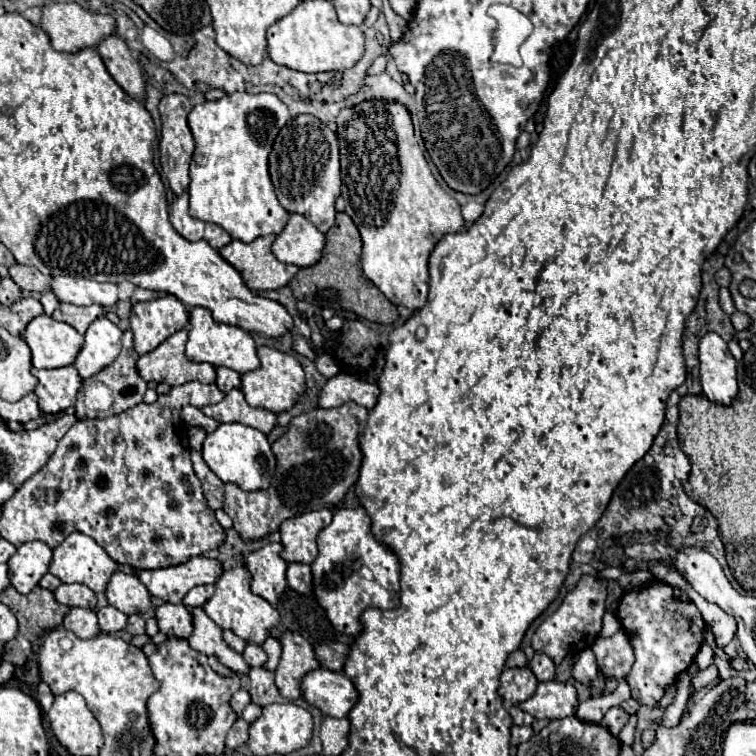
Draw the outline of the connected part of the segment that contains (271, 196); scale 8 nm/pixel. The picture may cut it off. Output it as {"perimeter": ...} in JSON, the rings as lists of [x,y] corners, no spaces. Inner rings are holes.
{"perimeter":[[[233,92],[219,100],[205,100],[189,112],[187,122],[195,140],[189,168],[189,210],[193,218],[217,224],[241,242],[283,230],[289,212],[273,192],[267,156],[287,120],[289,110],[275,94]]]}

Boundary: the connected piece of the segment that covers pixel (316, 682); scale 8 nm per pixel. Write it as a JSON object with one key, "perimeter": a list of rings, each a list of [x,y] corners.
{"perimeter":[[[327,668],[311,670],[301,680],[303,698],[319,708],[325,716],[345,718],[357,702],[357,690],[343,672],[331,672]]]}

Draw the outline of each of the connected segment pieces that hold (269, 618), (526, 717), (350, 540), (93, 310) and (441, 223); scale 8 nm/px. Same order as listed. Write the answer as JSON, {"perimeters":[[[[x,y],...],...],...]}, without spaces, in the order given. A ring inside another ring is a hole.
{"perimeters":[[[[243,566],[225,570],[221,578],[215,582],[215,594],[205,602],[203,610],[221,630],[231,630],[245,642],[255,642],[257,646],[261,646],[267,640],[269,630],[277,626],[279,612],[267,600],[263,600],[261,596],[255,596],[249,590],[249,580],[251,576]]],[[[511,704],[511,706],[509,706],[509,714],[511,714],[511,718],[513,718],[513,724],[517,724],[517,726],[521,726],[521,724],[531,724],[531,722],[535,720],[531,714],[519,710],[517,704]]],[[[343,508],[317,536],[319,556],[311,564],[313,596],[323,606],[331,626],[341,634],[357,636],[361,632],[359,616],[365,608],[399,606],[399,560],[369,534],[369,528],[371,520],[363,508]],[[355,526],[361,526],[361,532]]],[[[59,304],[59,308],[53,312],[55,320],[67,322],[69,326],[73,326],[79,334],[85,334],[87,326],[97,320],[101,314],[105,314],[105,310],[101,306],[75,306],[75,304]]],[[[363,100],[355,106],[343,108],[337,116],[337,138],[341,150],[341,196],[347,202],[345,212],[353,218],[361,232],[363,272],[393,304],[419,310],[427,302],[429,254],[441,236],[463,228],[465,220],[461,216],[461,206],[437,184],[413,134],[411,114],[405,104],[397,100]]]]}

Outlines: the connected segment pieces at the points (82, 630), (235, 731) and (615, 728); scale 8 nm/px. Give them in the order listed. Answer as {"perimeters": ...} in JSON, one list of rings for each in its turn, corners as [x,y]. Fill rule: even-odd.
{"perimeters":[[[[71,608],[63,620],[63,626],[79,638],[93,638],[95,634],[99,634],[97,616],[93,610],[87,608]]],[[[237,718],[237,722],[229,728],[229,732],[227,732],[227,742],[225,742],[225,746],[227,748],[231,748],[231,750],[235,750],[235,748],[239,748],[239,746],[243,746],[245,742],[247,742],[247,730],[249,730],[249,724],[243,720],[243,718]]],[[[609,708],[601,720],[601,726],[607,728],[611,734],[619,736],[619,730],[627,724],[627,720],[629,720],[629,714],[625,714],[621,708]]]]}

